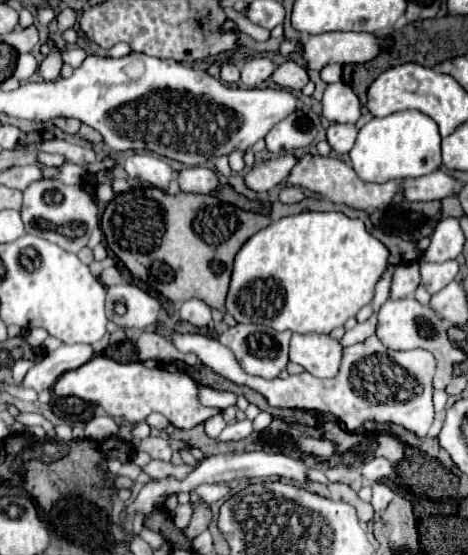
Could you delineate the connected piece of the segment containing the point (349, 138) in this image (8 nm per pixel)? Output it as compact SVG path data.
M334 123L328 127L328 143L336 153L348 153L354 147L358 129L350 123Z

